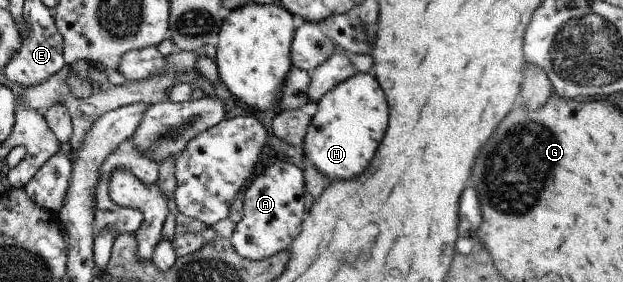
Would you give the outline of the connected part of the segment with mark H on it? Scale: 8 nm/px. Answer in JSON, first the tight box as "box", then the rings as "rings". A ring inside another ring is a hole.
{"box":[303,72,389,181],"rings":[[[357,72],[322,95],[317,103],[317,112],[313,115],[307,128],[303,145],[305,153],[311,159],[312,165],[317,167],[317,171],[333,181],[337,181],[337,179],[347,181],[347,179],[359,177],[369,167],[369,163],[375,157],[375,151],[385,135],[389,105],[387,105],[383,89],[379,87],[375,77],[371,77],[371,75],[373,73]]]}

